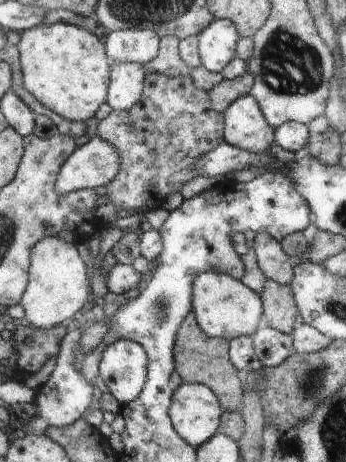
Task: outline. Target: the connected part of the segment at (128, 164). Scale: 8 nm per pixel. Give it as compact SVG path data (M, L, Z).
M149 73L140 102L129 111L112 110L97 125L96 134L117 148L118 156L121 156L121 172L112 183L107 184L105 194L119 211L140 207L145 212L154 211L154 200L168 199L186 180L196 176L198 168L194 168L194 163L225 142L224 130L224 114L213 108L209 92L196 88L190 76L168 77Z

